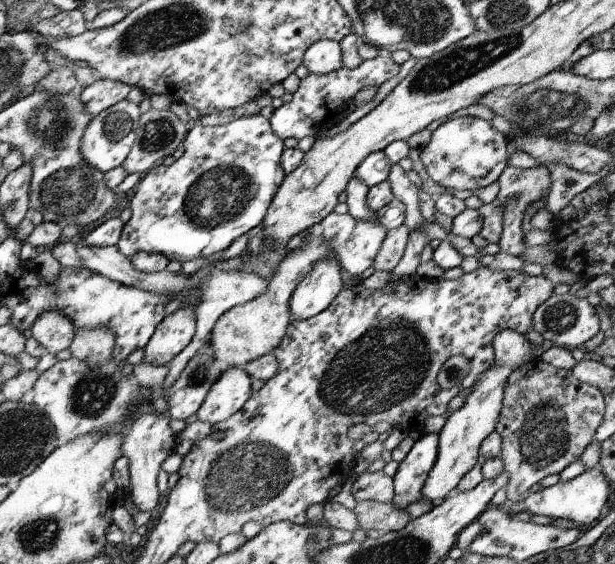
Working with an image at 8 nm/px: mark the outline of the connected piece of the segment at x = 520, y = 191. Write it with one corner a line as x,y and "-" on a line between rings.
505,166
501,172
497,183
499,183
499,192
496,199
502,206
502,236
498,245
500,251
505,251
509,255
518,256
526,247
523,242
524,233
521,229
521,221
528,206
534,202
545,202
552,186
551,175
547,166
534,166
527,169
514,166

